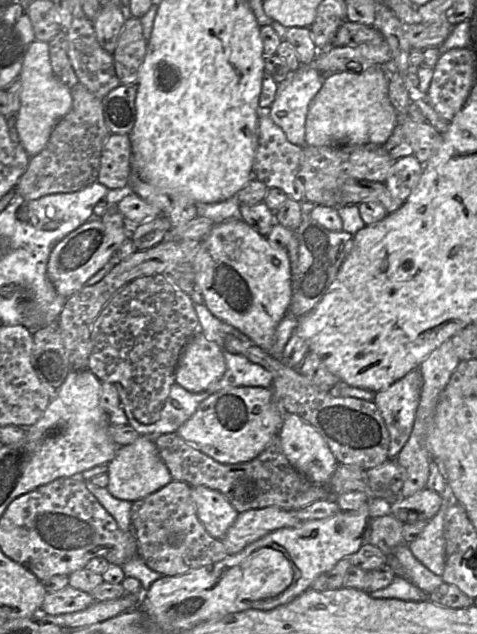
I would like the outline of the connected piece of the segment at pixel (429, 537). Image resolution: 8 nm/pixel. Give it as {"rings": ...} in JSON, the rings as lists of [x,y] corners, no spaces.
{"rings":[[[443,497],[437,514],[430,519],[420,535],[408,548],[412,555],[428,570],[441,576],[445,566],[444,517],[452,498]]]}

